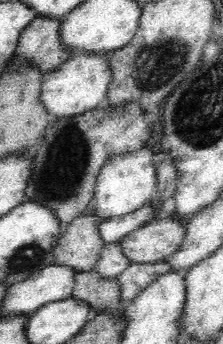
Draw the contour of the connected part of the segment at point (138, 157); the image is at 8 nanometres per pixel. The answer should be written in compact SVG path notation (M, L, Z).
M142 147L138 150L125 150L114 153L108 162L100 170L100 175L95 189L95 195L91 203L98 210L100 217L114 217L124 215L134 209L138 209L144 201L151 200L153 203L164 201L168 195L173 195L177 188L179 176L176 160L172 154L162 151L162 163L157 169L154 167L154 151L152 148Z

